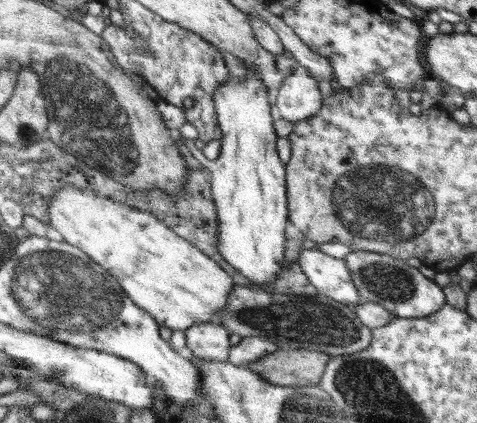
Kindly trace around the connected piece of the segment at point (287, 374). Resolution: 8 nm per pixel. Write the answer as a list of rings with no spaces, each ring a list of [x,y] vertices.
[[[278,350],[273,354],[265,355],[254,362],[261,365],[258,373],[273,385],[283,386],[310,386],[317,385],[323,379],[324,369],[332,357],[329,354],[315,350]]]

